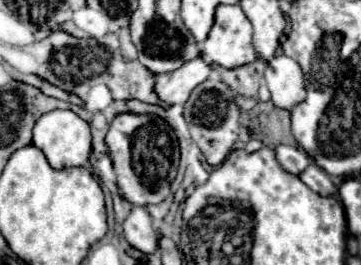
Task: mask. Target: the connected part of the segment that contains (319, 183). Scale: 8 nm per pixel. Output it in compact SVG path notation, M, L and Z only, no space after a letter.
M309 164L309 166L299 174L299 178L301 178L313 192L317 192L317 194L321 194L321 196L335 196L335 194L337 194L337 188L335 188L335 184L331 182L331 178L329 178L319 166L315 166L315 164Z

